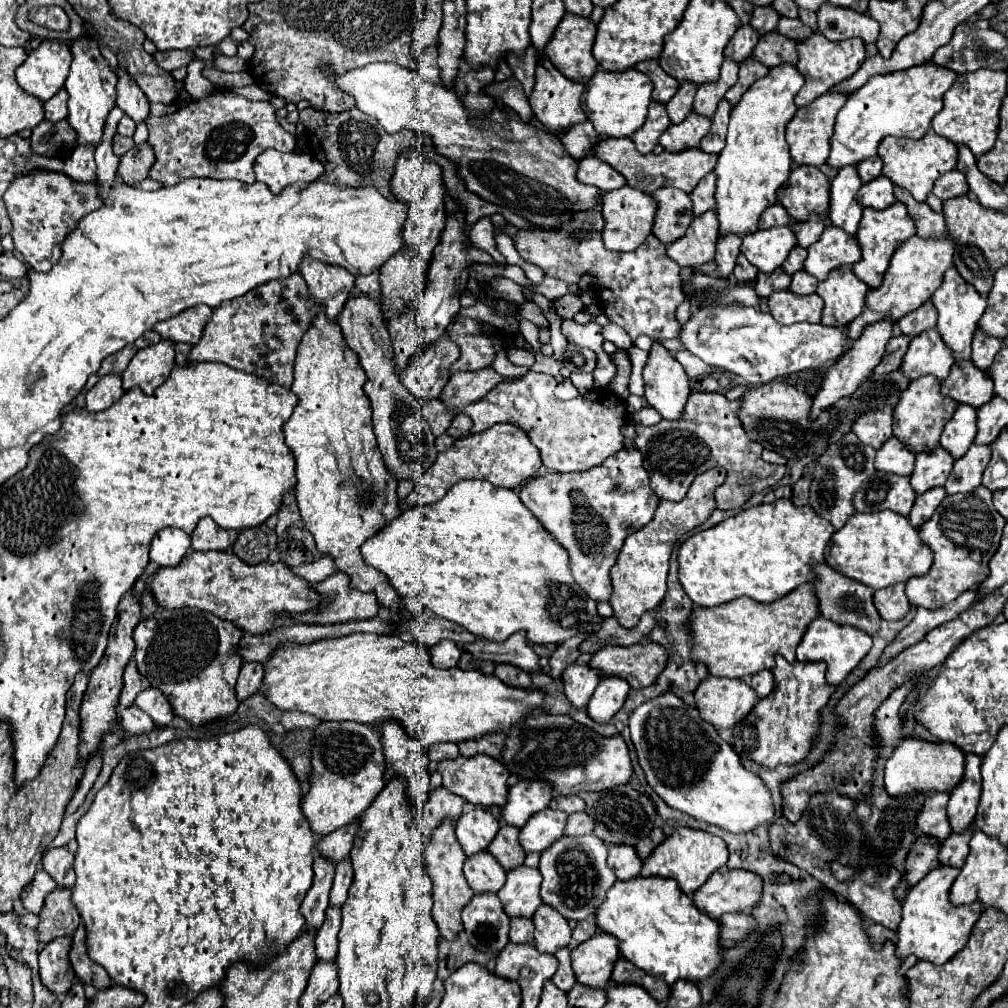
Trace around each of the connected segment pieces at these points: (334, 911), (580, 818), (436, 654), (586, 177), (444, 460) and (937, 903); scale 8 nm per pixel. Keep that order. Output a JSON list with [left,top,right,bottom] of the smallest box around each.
[[314,908,340,962],[564,812,594,836],[430,640,460,668],[576,156,626,192],[406,424,542,508],[896,828,982,964]]

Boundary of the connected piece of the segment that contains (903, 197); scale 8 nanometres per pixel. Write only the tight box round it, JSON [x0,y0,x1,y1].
[894,186,946,238]

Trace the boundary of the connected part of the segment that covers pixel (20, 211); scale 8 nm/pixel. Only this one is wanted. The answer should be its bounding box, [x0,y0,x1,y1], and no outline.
[4,170,102,272]

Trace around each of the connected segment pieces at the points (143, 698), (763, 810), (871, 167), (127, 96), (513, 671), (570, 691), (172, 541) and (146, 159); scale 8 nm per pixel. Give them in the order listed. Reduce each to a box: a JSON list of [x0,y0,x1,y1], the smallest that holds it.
[[134,688,174,726],[628,694,776,834],[858,156,882,184],[116,68,150,124],[494,664,530,688],[562,664,600,710],[150,528,192,566],[118,142,154,186]]

